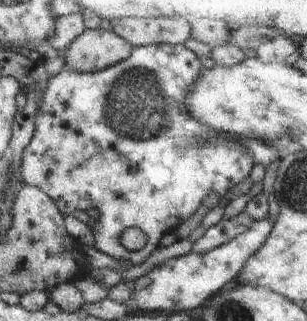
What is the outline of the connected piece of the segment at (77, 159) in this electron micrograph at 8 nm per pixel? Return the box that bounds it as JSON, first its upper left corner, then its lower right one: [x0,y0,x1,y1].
[22,43,255,266]

